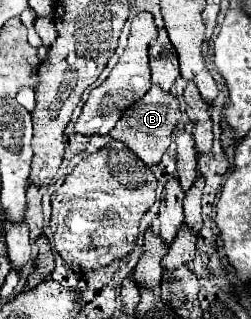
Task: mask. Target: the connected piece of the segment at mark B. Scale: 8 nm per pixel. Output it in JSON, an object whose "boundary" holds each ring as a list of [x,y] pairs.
{"boundary":[[[153,85],[137,103],[133,103],[125,113],[123,117],[119,119],[119,123],[111,129],[111,137],[125,143],[147,167],[155,165],[161,161],[163,153],[167,151],[169,143],[171,143],[171,133],[173,133],[173,127],[177,123],[177,119],[181,117],[181,111],[179,111],[179,101],[175,95],[171,93],[165,93],[163,89],[159,89],[157,85]]]}

